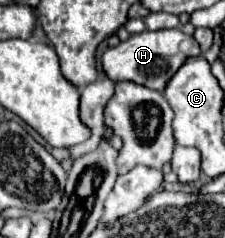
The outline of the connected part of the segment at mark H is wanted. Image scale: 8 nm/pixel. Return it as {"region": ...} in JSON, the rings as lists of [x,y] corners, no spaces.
{"region":[[[174,28],[174,30],[132,34],[126,42],[120,42],[116,48],[108,48],[102,54],[102,66],[106,76],[114,82],[130,80],[130,82],[138,82],[142,86],[162,92],[166,84],[170,82],[170,78],[178,72],[178,68],[192,56],[200,56],[198,42],[192,36]]]}

